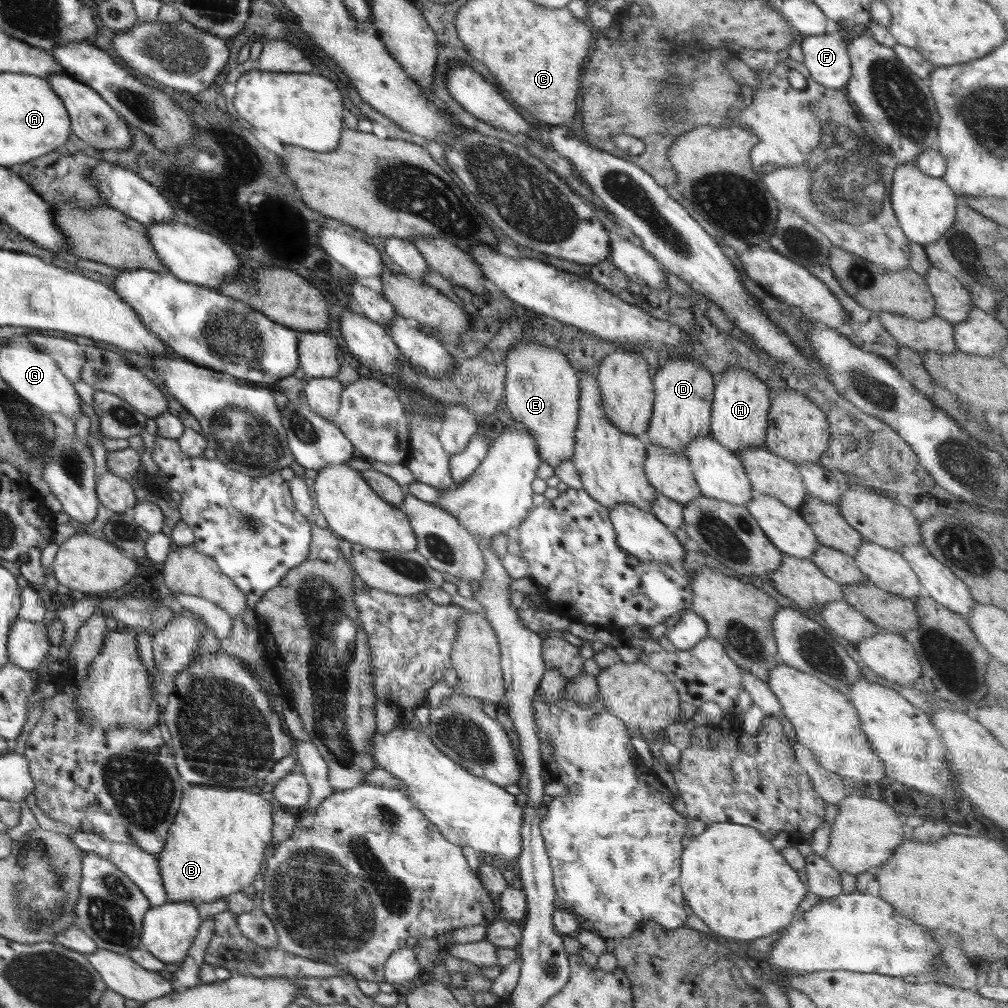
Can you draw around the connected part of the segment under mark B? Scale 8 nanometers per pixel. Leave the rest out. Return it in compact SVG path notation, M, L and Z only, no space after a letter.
M218 786L185 787L164 848L156 855L167 898L172 902L213 902L229 894L242 892L252 884L254 876L264 870L264 849L275 844L272 838L272 817L276 807L278 805L260 797L258 791L249 788L226 790Z

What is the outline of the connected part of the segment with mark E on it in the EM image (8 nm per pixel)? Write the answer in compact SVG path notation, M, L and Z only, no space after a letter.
M525 340L516 342L516 345L508 351L505 361L507 368L505 397L508 410L516 422L523 424L530 431L538 447L541 462L550 464L555 470L561 462L571 459L574 454L575 432L579 417L579 375L564 353L554 348L544 348L536 342Z

